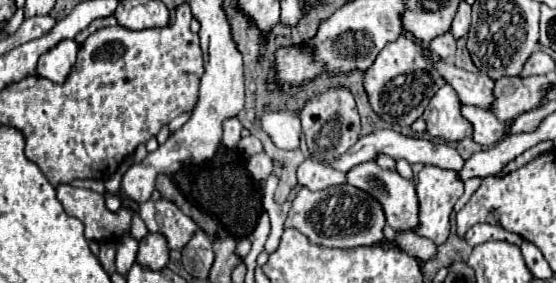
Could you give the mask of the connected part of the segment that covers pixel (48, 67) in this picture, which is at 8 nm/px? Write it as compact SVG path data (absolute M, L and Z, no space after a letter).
M63 40L39 56L37 74L61 84L67 78L71 66L75 64L75 56L77 56L77 42Z

